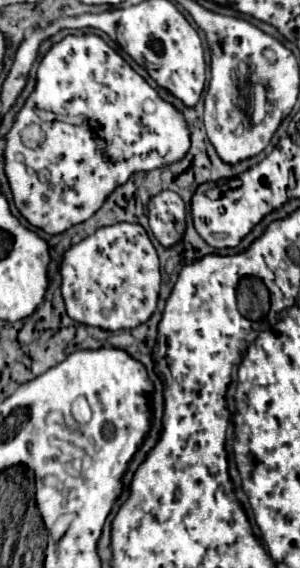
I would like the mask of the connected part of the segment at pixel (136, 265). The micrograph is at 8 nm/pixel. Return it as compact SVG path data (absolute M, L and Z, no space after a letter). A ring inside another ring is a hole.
M112 224L74 244L62 260L62 298L72 320L102 330L144 324L156 310L160 292L158 254L140 224Z

